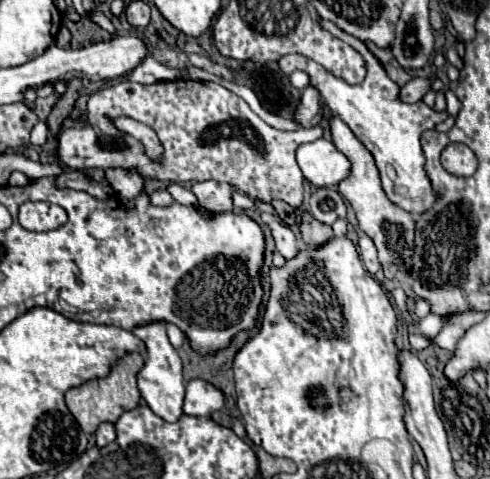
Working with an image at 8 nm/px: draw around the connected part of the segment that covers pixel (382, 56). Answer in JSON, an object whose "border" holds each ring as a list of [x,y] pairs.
{"border":[[[366,43],[366,45],[368,45],[368,49],[370,49],[370,53],[372,53],[382,65],[386,65],[386,63],[392,61],[392,51],[390,51],[390,49],[380,49],[380,47],[376,47],[374,43]]]}

